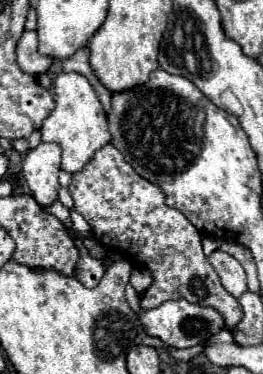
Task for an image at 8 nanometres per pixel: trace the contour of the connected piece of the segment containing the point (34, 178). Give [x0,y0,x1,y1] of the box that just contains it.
[22,143,60,207]

